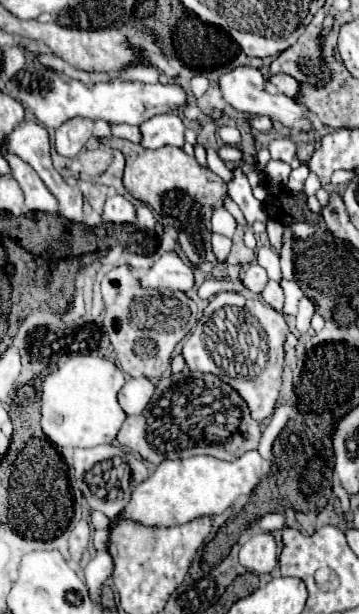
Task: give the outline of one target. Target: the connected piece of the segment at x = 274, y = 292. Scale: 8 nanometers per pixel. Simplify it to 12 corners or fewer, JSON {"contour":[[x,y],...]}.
{"contour":[[269,280],[261,292],[275,310],[283,308],[279,282]]}

